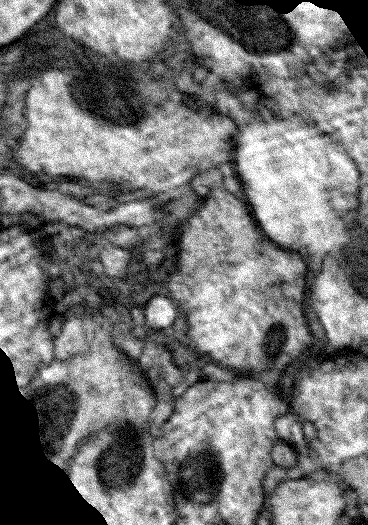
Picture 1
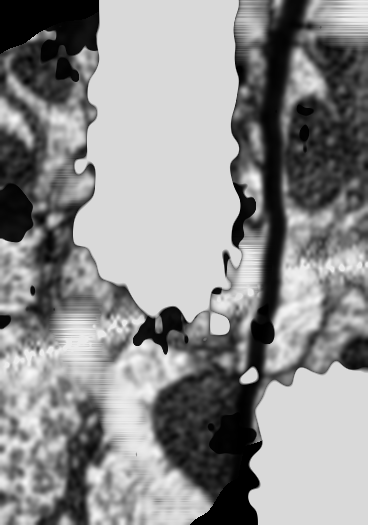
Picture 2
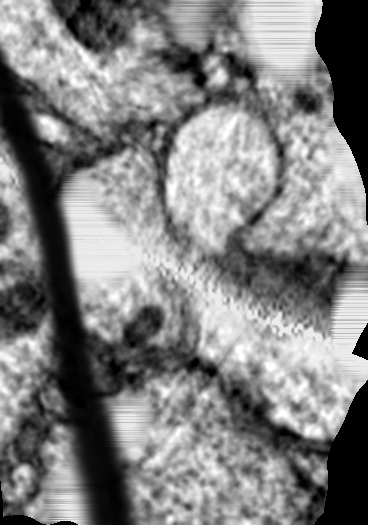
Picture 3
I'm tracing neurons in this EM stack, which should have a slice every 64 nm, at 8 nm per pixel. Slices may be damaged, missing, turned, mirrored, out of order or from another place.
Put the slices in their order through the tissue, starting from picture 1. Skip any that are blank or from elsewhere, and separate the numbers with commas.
1, 3, 2

